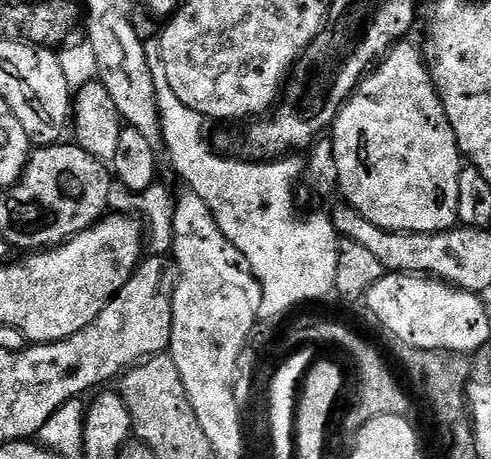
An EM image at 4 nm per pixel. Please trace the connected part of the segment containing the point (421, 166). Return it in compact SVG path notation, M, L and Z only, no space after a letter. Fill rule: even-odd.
M400 40L383 55L381 61L360 82L359 87L353 91L347 103L339 109L335 123L329 131L329 140L333 144L333 156L337 160L337 176L339 177L338 193L343 193L346 205L357 208L369 224L377 224L382 230L397 230L408 234L440 234L442 230L456 229L459 222L457 212L457 188L461 180L461 172L465 165L465 159L459 152L457 136L453 136L453 128L445 116L445 108L441 104L435 85L431 83L431 71L420 51L410 46L410 41Z

